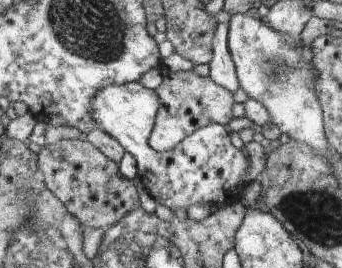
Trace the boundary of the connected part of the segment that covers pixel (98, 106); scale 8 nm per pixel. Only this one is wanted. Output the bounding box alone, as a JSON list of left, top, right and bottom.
[91,82,250,212]

